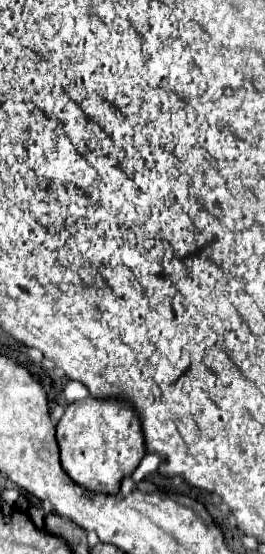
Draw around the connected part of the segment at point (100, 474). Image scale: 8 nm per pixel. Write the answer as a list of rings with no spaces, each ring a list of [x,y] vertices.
[[[122,400],[72,402],[56,424],[60,462],[68,476],[98,494],[116,494],[120,482],[130,476],[146,454],[144,434],[136,412]]]

